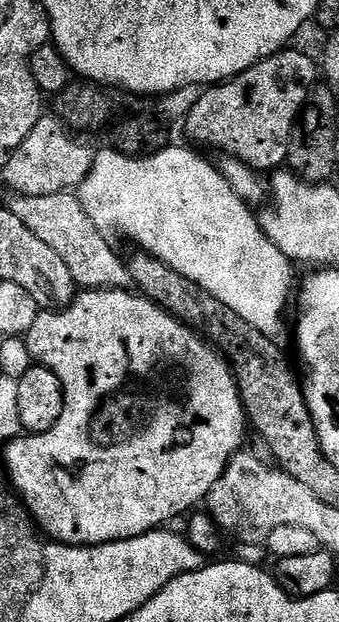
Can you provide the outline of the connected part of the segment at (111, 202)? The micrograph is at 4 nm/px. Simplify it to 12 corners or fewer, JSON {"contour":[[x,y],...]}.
{"contour":[[185,147],[98,150],[75,197],[276,340],[294,264]]}

